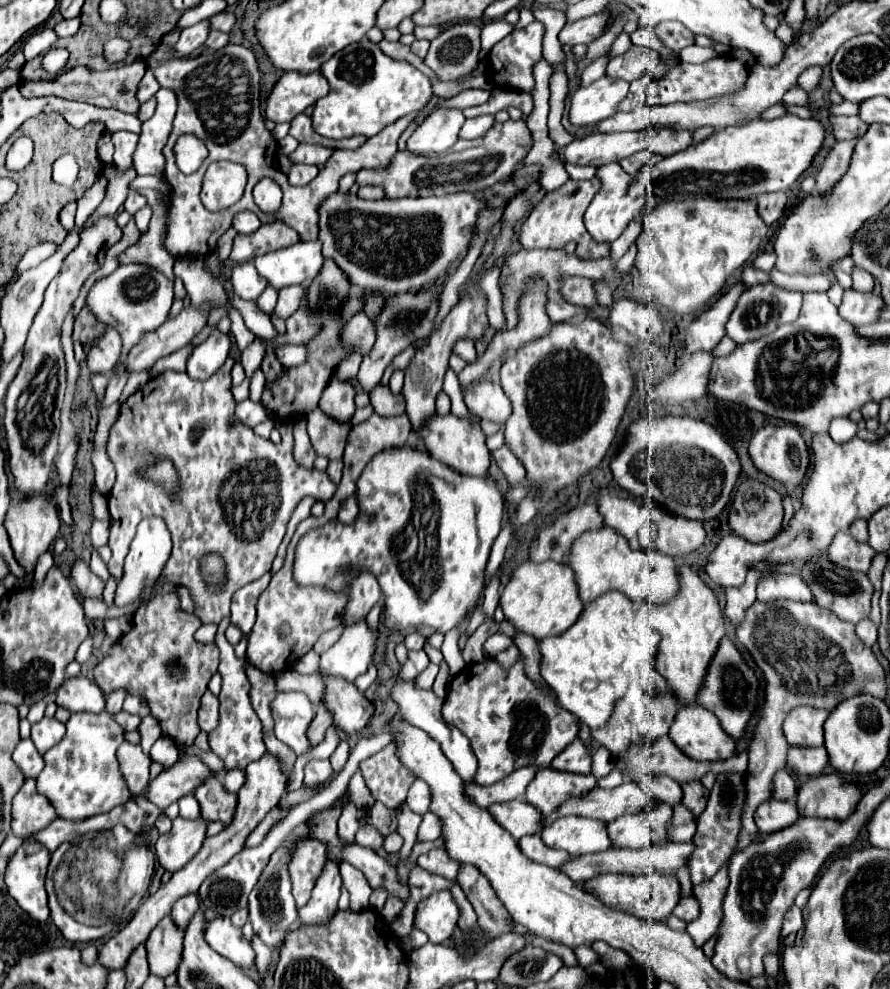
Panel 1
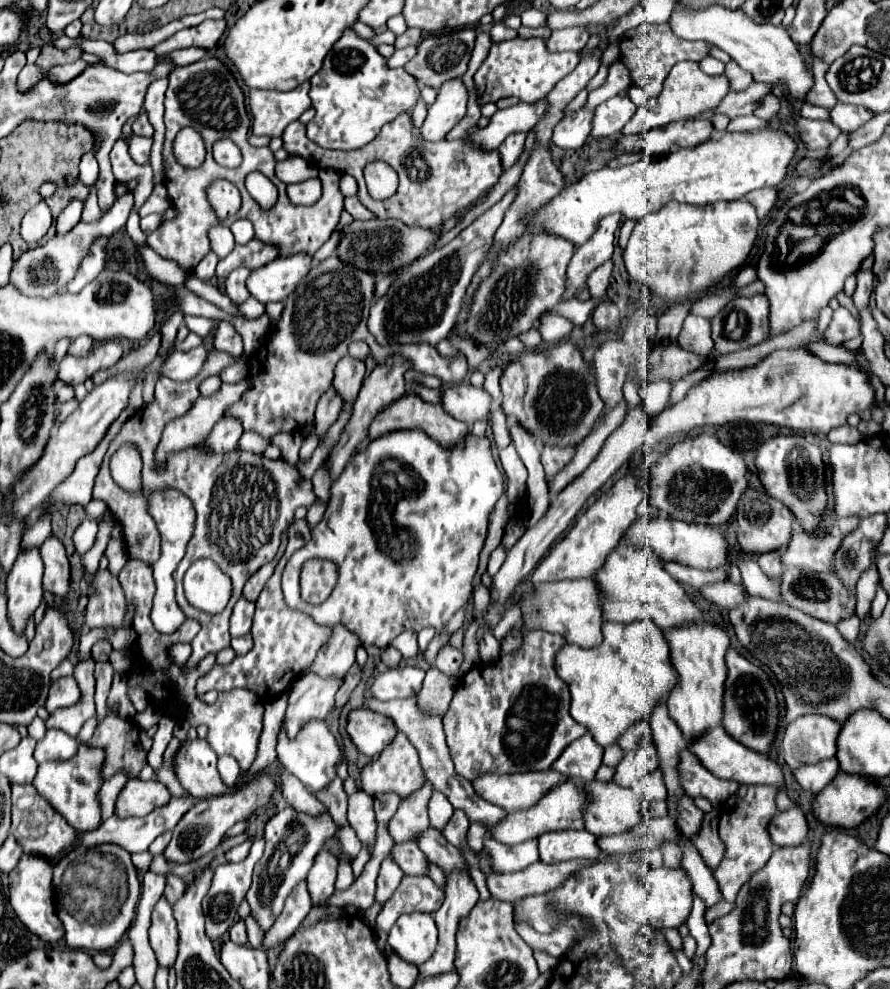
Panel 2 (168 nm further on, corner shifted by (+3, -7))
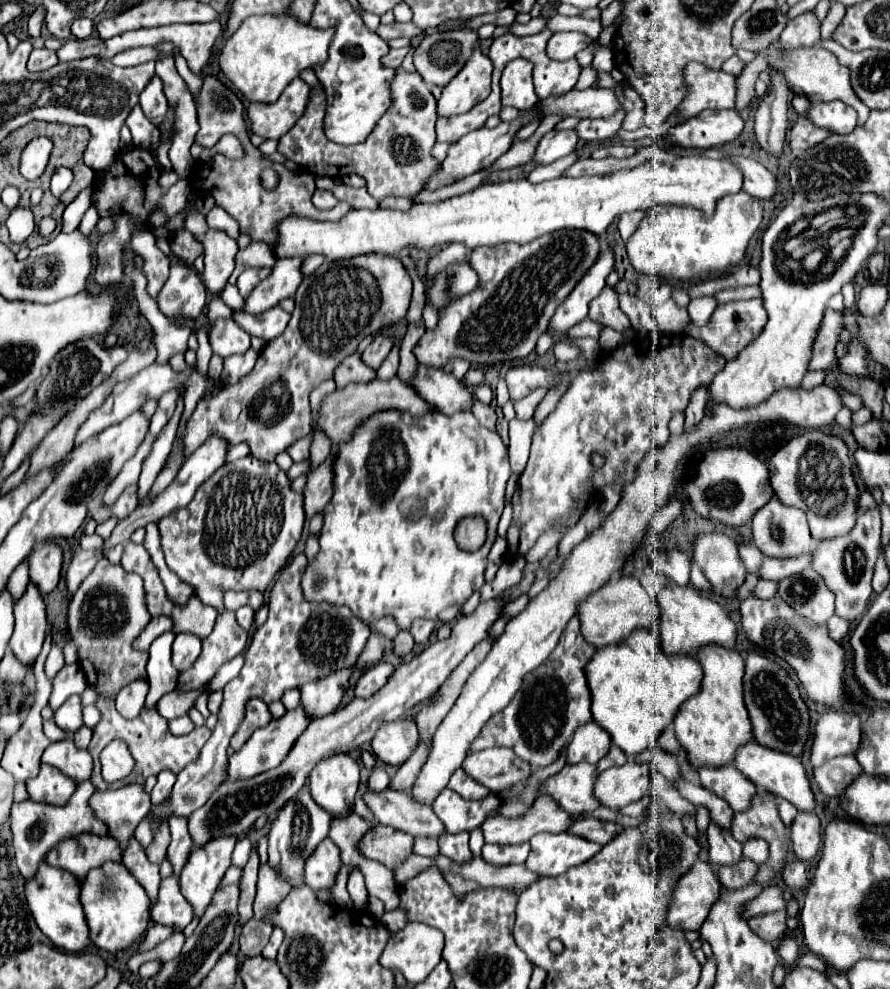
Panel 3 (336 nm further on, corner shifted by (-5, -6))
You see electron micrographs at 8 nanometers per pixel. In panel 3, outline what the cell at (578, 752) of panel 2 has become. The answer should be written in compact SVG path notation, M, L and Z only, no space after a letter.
M589 721L575 731L567 749L567 763L587 761L595 765L601 757L607 755L609 747L611 747L609 733L601 729L595 721Z

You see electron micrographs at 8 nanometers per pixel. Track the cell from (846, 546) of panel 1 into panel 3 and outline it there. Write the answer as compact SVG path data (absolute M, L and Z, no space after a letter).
M801 555L797 559L769 559L767 557L759 569L759 577L771 579L771 581L781 581L781 579L805 569L807 565L811 565L811 555Z

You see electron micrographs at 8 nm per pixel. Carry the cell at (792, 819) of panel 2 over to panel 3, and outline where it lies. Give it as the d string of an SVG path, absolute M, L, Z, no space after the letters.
M799 813L791 825L791 847L797 859L811 861L821 847L821 823L815 813Z

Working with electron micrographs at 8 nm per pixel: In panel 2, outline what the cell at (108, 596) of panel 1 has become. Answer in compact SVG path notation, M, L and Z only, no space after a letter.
M111 539L106 547L105 555L109 559L108 570L117 577L127 561L124 542Z

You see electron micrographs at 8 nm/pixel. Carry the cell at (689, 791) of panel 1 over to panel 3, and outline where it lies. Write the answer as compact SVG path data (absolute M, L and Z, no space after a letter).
M741 859L741 863L737 863L737 867L719 867L717 869L721 885L727 891L737 891L737 889L751 885L757 871L759 871L759 865L749 859Z

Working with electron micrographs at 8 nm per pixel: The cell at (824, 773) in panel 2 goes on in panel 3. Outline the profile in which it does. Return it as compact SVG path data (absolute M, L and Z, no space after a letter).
M849 755L841 759L831 759L815 769L815 781L821 791L829 797L841 797L845 789L863 773L859 761Z

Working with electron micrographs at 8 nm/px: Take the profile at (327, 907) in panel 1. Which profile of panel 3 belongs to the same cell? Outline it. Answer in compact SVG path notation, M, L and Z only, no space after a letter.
M323 839L317 849L305 859L305 873L303 881L313 891L329 889L333 885L333 879L341 867L341 857L337 851L337 845L331 839Z

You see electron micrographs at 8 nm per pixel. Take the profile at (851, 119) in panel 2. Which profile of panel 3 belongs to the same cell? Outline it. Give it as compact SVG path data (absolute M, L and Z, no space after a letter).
M829 101L829 103L811 103L805 117L823 129L829 129L837 135L847 135L855 129L857 115L853 107L845 105L843 101Z

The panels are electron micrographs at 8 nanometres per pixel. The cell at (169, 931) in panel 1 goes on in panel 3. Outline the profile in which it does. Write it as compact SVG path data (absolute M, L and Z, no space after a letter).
M177 875L165 877L161 881L157 901L151 909L151 917L153 917L153 921L157 921L161 925L177 925L179 931L183 931L191 923L193 907L181 895Z

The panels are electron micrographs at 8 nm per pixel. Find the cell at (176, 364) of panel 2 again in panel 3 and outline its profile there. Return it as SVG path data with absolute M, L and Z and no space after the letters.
M149 365L149 367L141 369L139 373L127 377L125 381L121 381L121 383L117 383L117 385L113 387L111 395L107 397L107 401L105 401L101 407L97 407L95 411L89 413L89 417L85 419L85 423L77 429L73 445L77 447L77 445L81 445L85 439L89 439L89 435L93 435L93 433L97 433L97 431L103 431L103 429L109 427L109 425L119 423L121 419L125 419L125 417L129 417L133 411L137 411L147 399L153 399L153 397L163 395L165 391L169 391L169 389L177 387L179 383L183 383L185 379L187 379L187 371L185 371L185 373L173 373L173 369L171 369L169 365L165 365L165 367Z

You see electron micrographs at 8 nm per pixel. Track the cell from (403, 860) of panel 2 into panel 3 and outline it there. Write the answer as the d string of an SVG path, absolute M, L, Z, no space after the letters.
M377 823L375 827L367 829L367 833L359 841L359 853L367 859L375 859L383 865L387 865L391 871L405 859L405 855L411 855L413 849L413 837L405 831L387 827Z

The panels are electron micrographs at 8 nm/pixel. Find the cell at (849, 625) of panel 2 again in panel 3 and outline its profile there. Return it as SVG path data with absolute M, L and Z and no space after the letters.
M833 615L827 621L827 627L831 638L840 641L847 636L850 630L850 623L845 619L841 619L841 617L837 617L837 615Z

